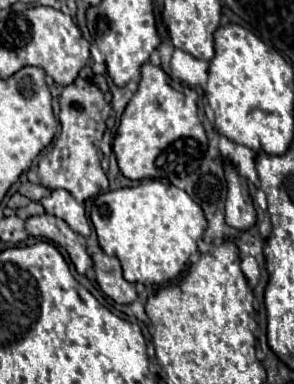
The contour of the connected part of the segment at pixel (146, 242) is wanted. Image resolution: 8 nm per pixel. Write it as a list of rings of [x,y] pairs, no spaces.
[[[155,179],[143,181],[137,187],[123,187],[101,193],[93,201],[91,221],[103,251],[115,255],[121,261],[123,277],[129,283],[149,283],[149,285],[167,285],[169,281],[177,279],[181,271],[187,267],[191,253],[197,251],[197,241],[203,237],[207,229],[207,219],[203,215],[203,209],[183,189],[175,185],[165,185]]]

